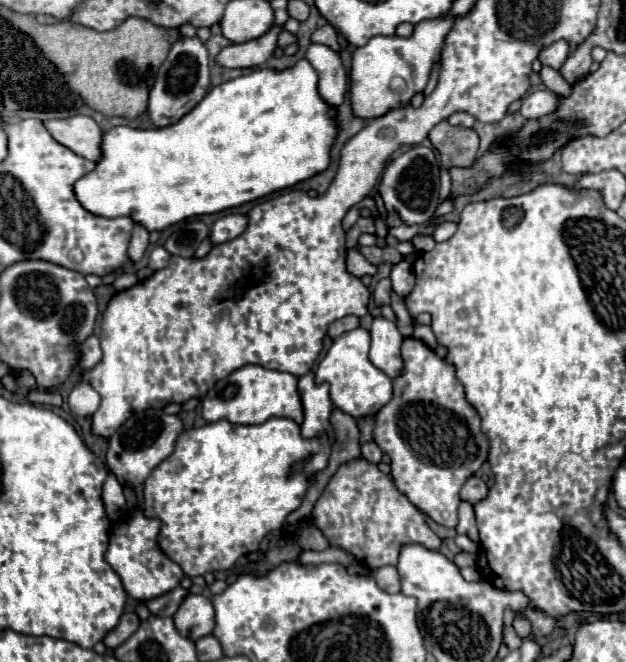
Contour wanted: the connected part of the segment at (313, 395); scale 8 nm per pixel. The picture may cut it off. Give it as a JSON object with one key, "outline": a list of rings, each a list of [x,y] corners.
{"outline":[[[309,372],[299,378],[299,394],[303,404],[303,424],[301,424],[301,436],[317,436],[321,432],[331,434],[329,416],[333,410],[331,398],[329,398],[329,384],[317,384],[315,374]]]}

